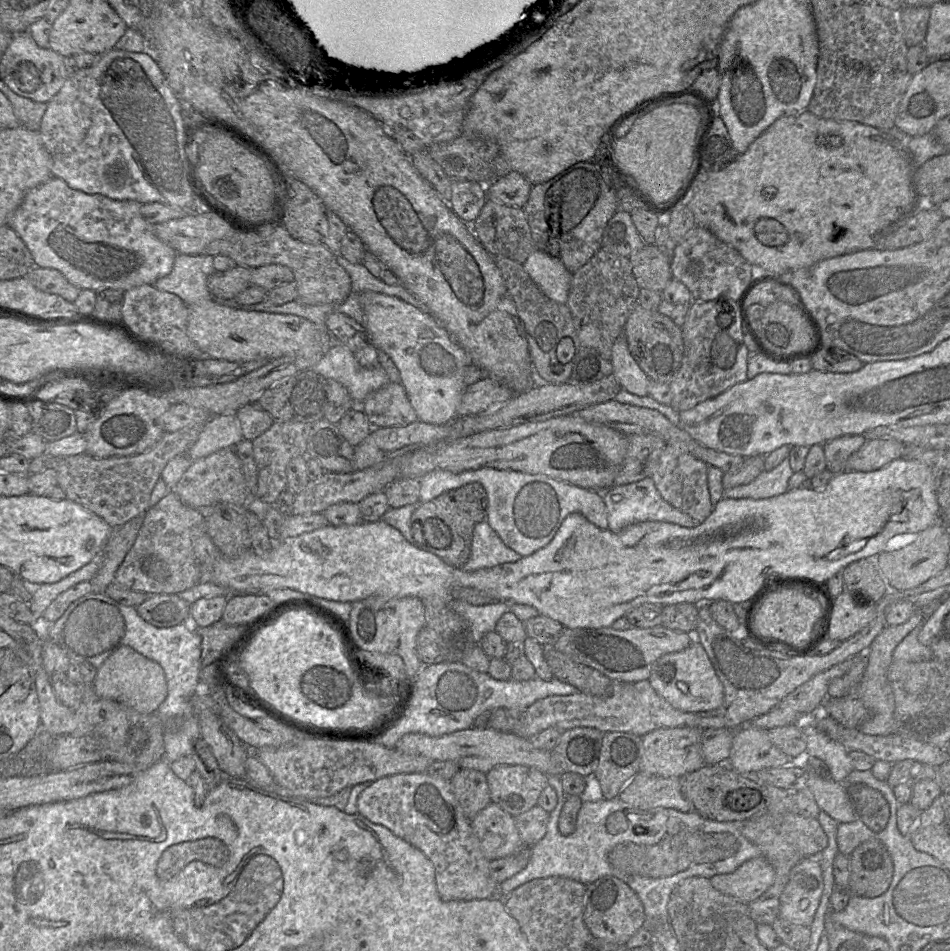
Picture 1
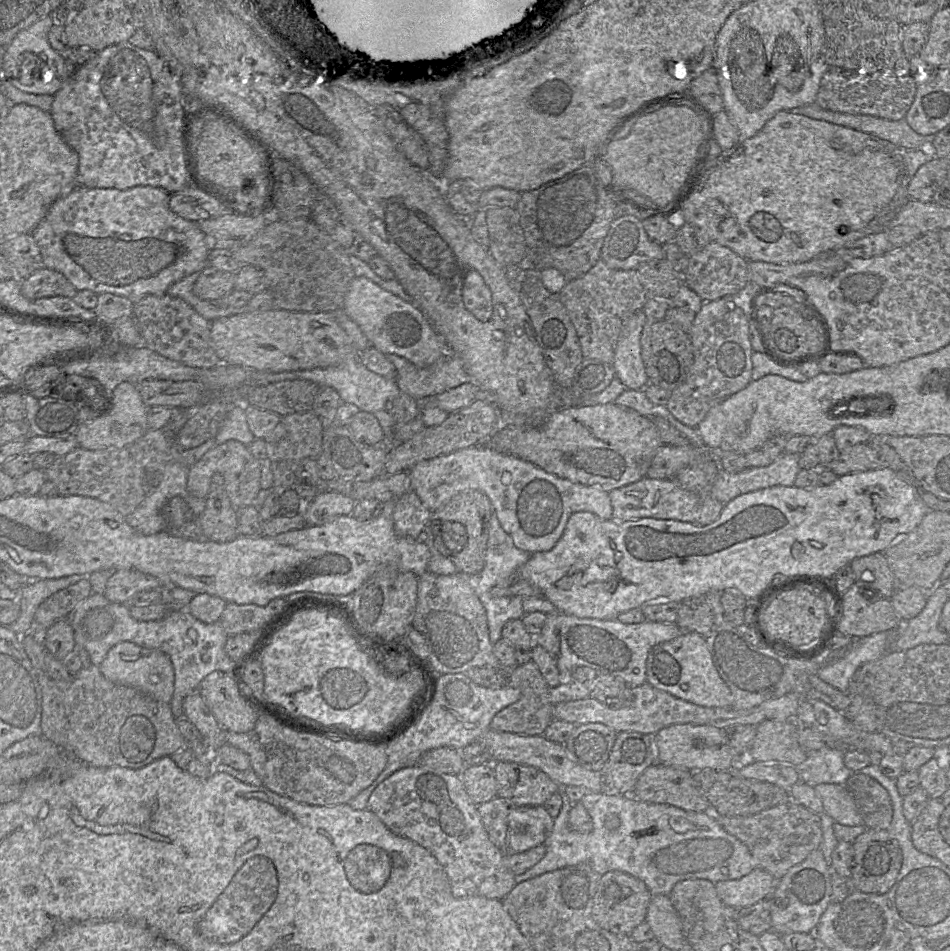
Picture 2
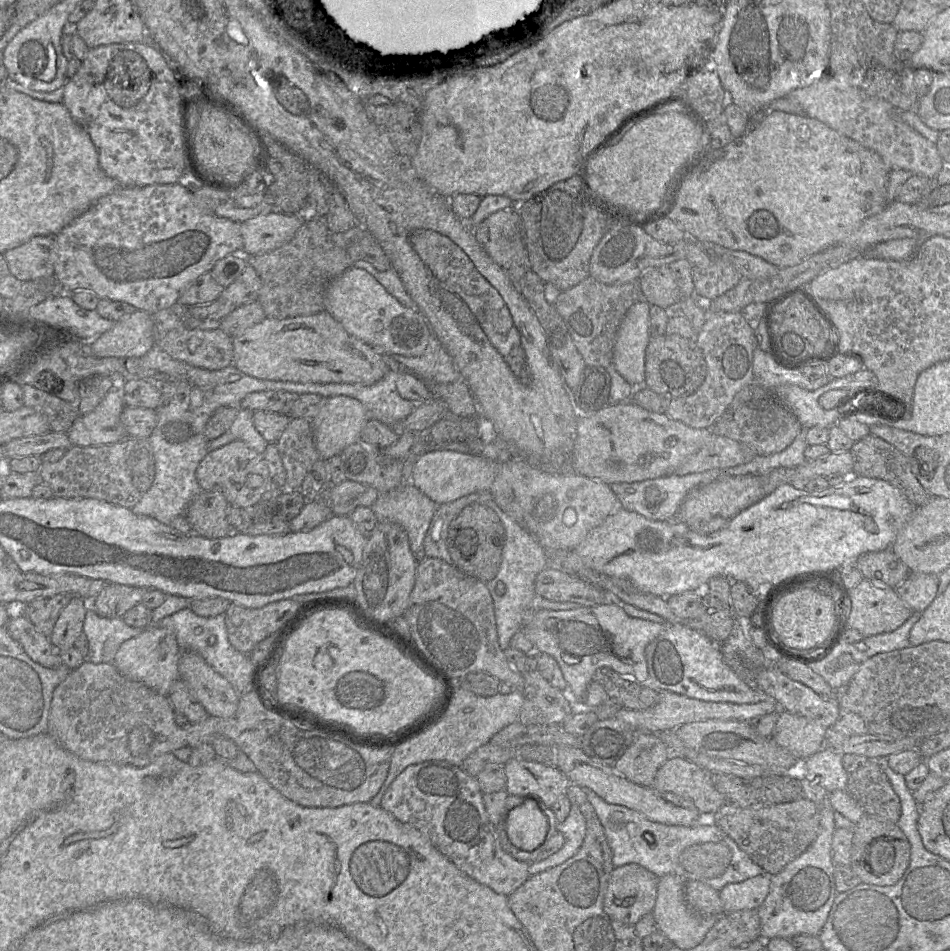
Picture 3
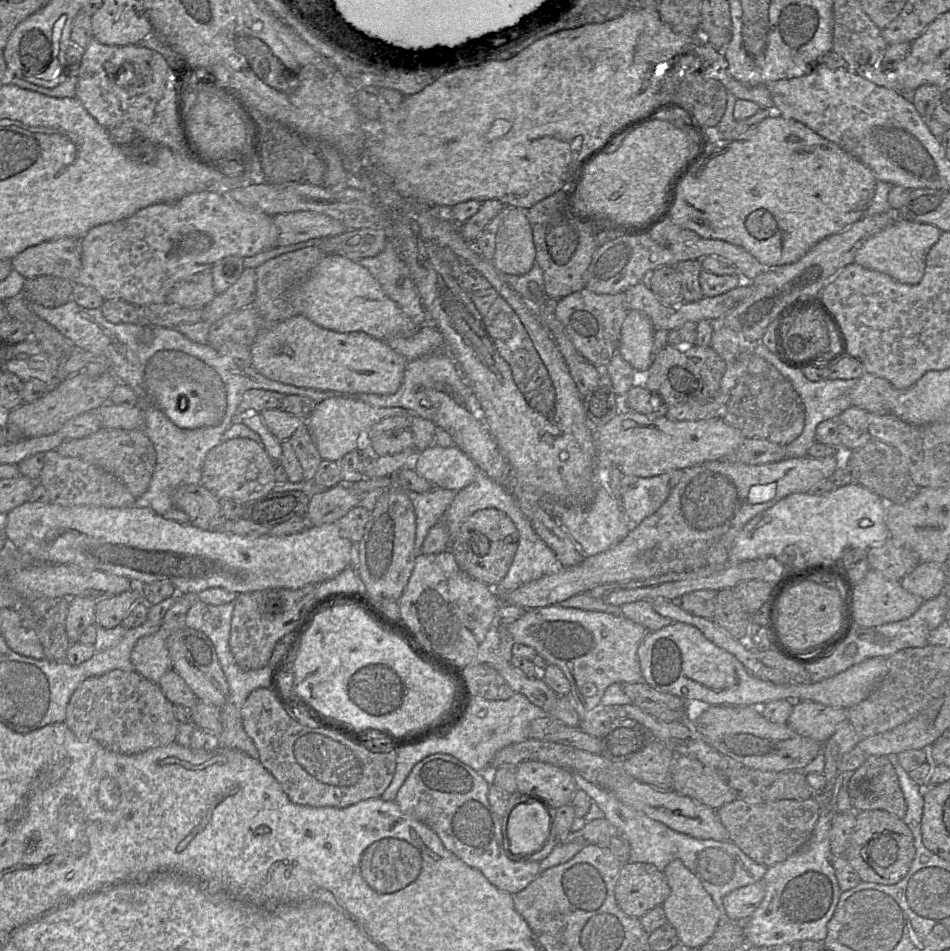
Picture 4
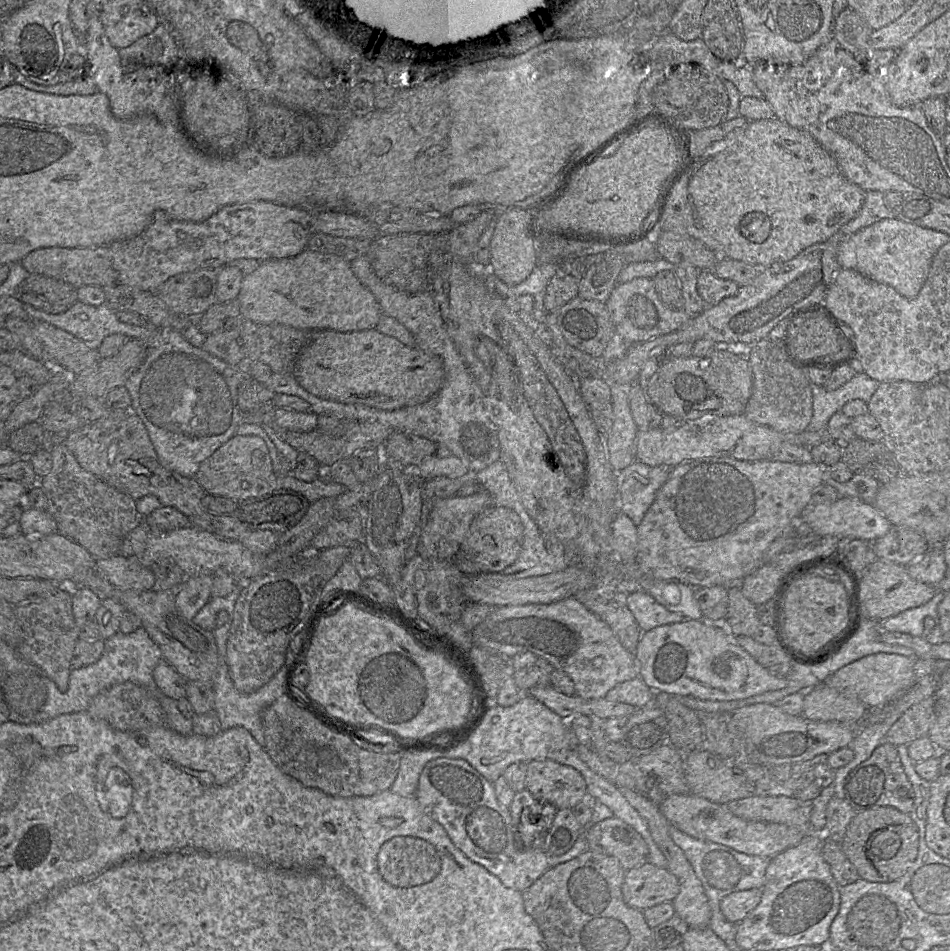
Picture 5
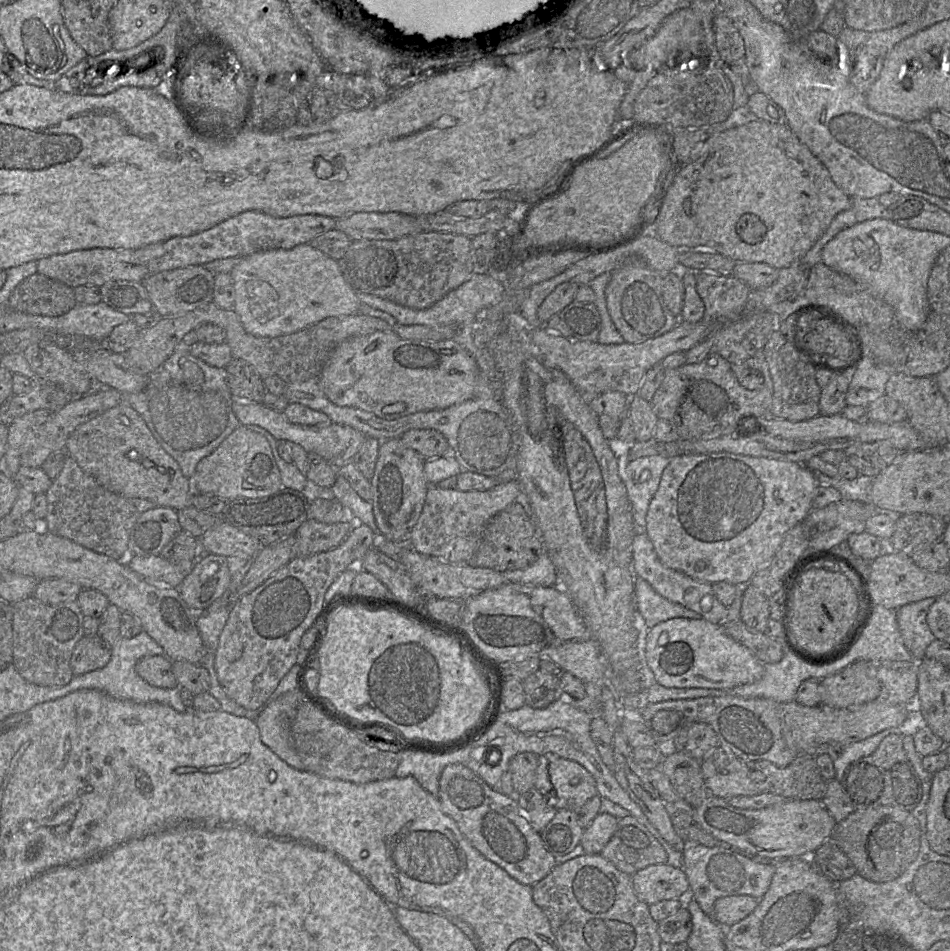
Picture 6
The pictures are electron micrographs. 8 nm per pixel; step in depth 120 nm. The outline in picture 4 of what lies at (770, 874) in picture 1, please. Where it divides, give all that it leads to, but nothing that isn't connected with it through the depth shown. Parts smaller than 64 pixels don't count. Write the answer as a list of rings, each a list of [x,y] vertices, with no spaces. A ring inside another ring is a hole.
[[[762,881],[738,888],[723,899],[723,906],[729,920],[745,922],[765,897]]]

